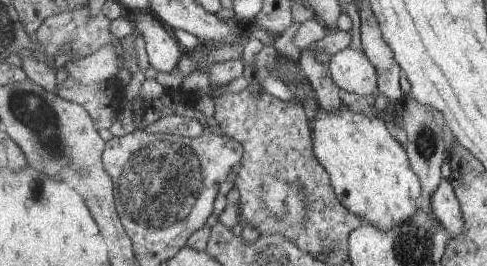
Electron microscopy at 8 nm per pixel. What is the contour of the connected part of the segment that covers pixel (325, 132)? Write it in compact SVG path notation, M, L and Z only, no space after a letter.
M270 72L270 75L286 84L292 95L290 101L304 104L306 98L314 97L316 100L318 112L310 121L315 157L328 171L331 185L344 205L359 214L364 222L385 231L403 225L403 222L414 217L420 207L423 186L419 175L412 168L407 150L396 140L394 133L386 128L382 114L371 112L364 115L347 106L336 112L328 112L320 106L308 77L304 76L303 81L295 83L276 72Z

